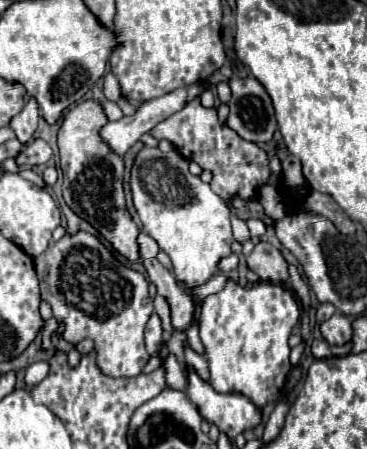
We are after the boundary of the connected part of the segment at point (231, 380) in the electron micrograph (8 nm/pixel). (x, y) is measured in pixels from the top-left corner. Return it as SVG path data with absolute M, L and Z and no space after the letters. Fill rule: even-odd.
M229 279L223 291L205 297L199 311L199 337L205 347L213 389L217 393L245 395L257 409L279 401L291 373L287 339L299 319L301 309L293 293L277 283L259 281L245 289Z

